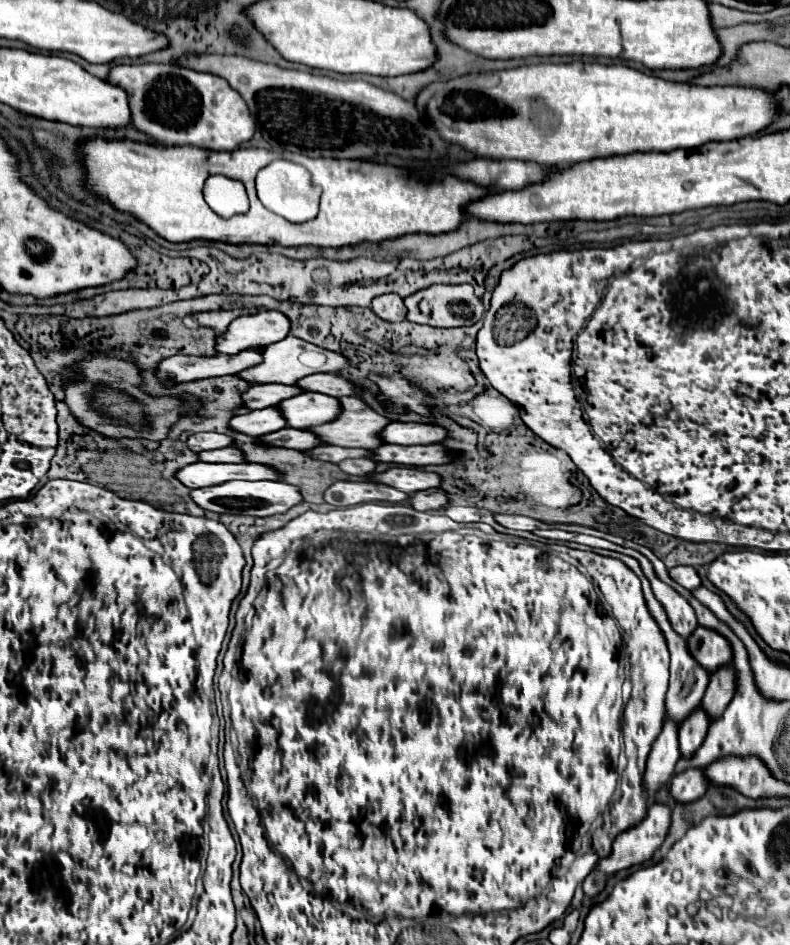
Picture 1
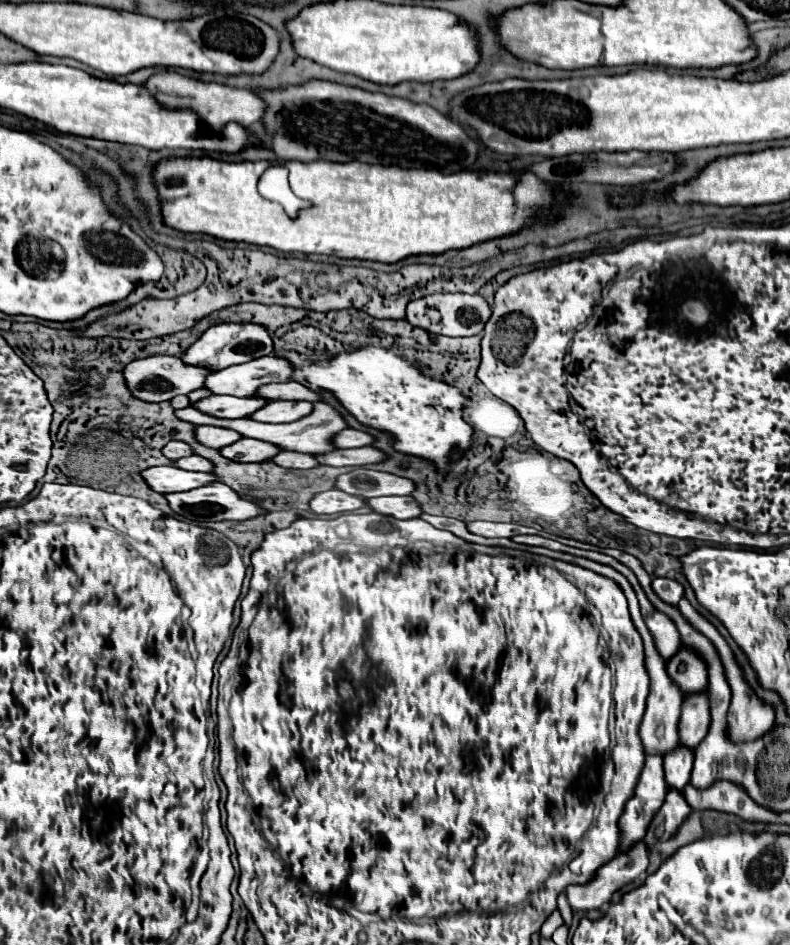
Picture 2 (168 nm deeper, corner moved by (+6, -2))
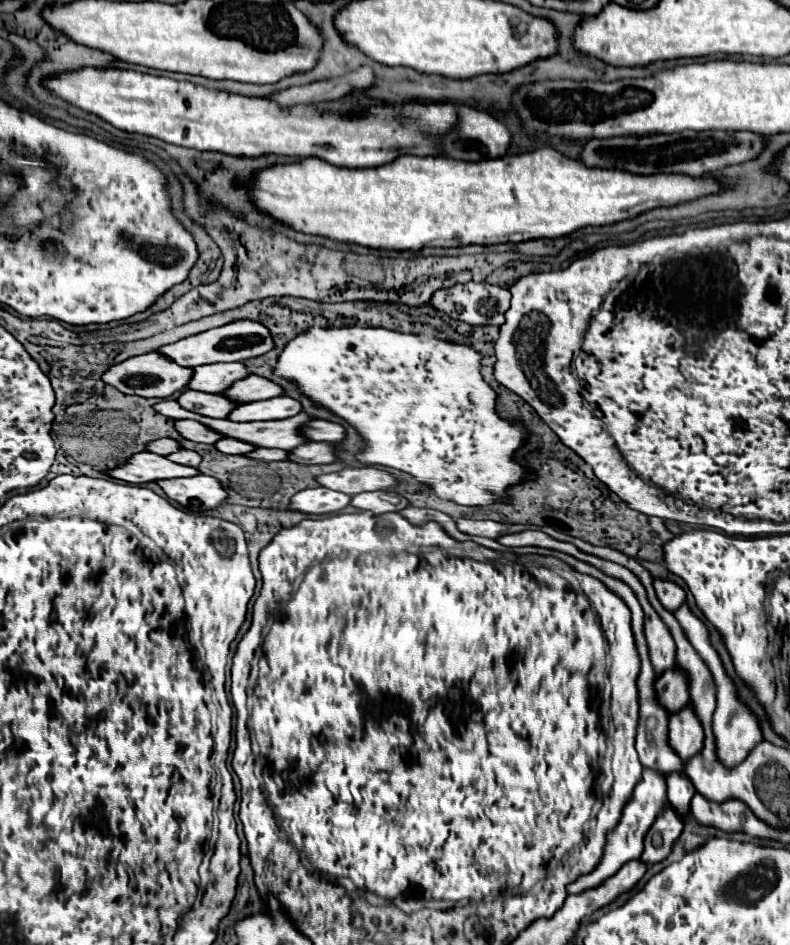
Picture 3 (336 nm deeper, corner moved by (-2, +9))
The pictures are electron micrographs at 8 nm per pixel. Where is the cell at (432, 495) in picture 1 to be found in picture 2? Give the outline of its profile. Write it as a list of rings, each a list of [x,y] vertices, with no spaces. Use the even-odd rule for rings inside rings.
[[[387,496],[387,498],[369,498],[367,500],[369,508],[385,514],[385,516],[393,516],[393,518],[417,518],[421,516],[421,506],[417,504],[417,500],[413,496]]]

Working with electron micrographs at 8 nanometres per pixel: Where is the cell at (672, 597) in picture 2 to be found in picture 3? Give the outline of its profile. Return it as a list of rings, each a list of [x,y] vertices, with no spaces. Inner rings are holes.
[[[655,579],[653,581],[653,587],[655,587],[655,593],[657,593],[657,599],[661,601],[661,605],[667,609],[667,611],[677,611],[677,607],[683,605],[685,601],[685,591],[673,583],[673,581],[661,581],[661,579]]]

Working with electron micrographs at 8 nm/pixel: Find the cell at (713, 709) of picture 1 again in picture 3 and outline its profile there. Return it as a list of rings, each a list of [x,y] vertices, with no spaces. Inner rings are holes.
[[[691,707],[679,711],[677,715],[669,717],[669,733],[667,733],[669,747],[683,759],[689,761],[697,751],[703,747],[703,733],[701,723],[697,723],[697,715],[693,715]]]

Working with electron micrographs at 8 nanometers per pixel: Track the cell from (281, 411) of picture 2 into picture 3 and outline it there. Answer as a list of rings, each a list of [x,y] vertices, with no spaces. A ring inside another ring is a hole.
[[[273,397],[257,403],[247,403],[235,407],[227,417],[231,421],[247,423],[247,421],[277,421],[293,417],[301,411],[301,403],[291,397]]]

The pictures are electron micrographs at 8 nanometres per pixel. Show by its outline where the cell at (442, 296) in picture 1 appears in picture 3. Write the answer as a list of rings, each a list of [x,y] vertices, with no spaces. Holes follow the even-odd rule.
[[[465,283],[437,291],[429,303],[469,325],[503,325],[511,293],[489,283]]]

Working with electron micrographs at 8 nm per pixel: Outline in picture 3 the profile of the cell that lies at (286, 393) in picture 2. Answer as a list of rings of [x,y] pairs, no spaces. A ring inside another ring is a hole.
[[[249,375],[245,379],[235,381],[223,395],[237,405],[245,405],[245,403],[253,403],[253,401],[271,399],[271,397],[277,397],[281,393],[283,391],[273,381],[257,377],[257,375]]]

